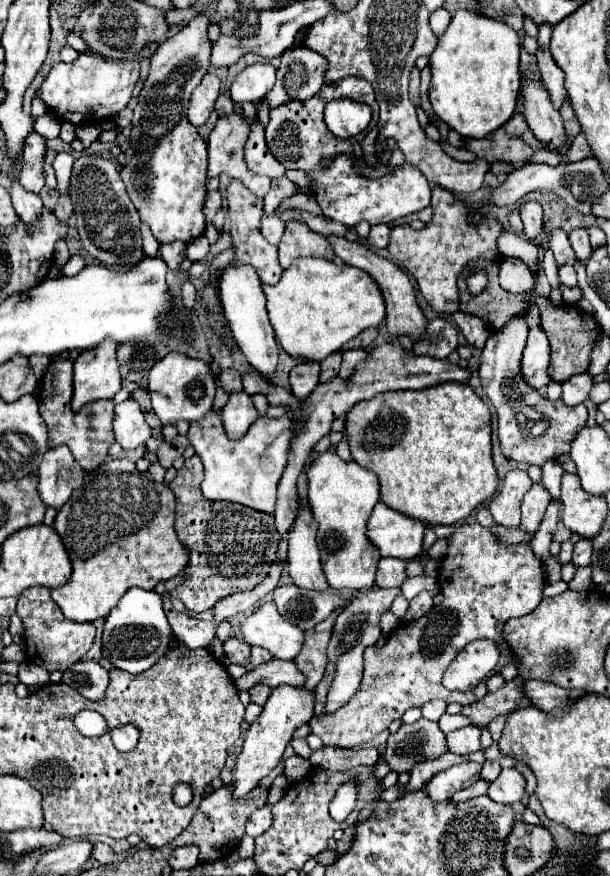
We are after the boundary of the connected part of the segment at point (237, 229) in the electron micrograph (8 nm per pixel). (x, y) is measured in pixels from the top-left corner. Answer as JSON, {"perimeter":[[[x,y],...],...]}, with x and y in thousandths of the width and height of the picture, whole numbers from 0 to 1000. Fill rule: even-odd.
{"perimeter":[[[380,205],[374,210],[370,217],[370,237],[374,237],[374,247],[377,247],[377,269],[380,269],[380,283],[384,283],[384,295],[380,295],[380,304],[397,304],[397,301],[410,301],[420,306],[426,322],[443,324],[443,315],[446,315],[446,324],[452,324],[459,320],[462,313],[462,304],[456,301],[456,285],[452,281],[446,281],[426,265],[426,251],[433,244],[433,228],[420,221],[413,221],[393,205]]]}

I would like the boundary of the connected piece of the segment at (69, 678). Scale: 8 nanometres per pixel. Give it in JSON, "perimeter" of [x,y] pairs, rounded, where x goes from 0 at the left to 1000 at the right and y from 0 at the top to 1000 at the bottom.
{"perimeter":[[[131,753],[105,767],[102,779],[121,783],[121,788],[144,799],[170,799],[170,790],[177,785],[177,765],[154,753]]]}

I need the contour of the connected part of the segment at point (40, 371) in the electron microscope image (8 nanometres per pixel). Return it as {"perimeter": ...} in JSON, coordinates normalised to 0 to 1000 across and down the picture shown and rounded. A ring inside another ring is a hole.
{"perimeter":[[[54,405],[48,409],[48,416],[61,433],[66,434],[82,416],[82,410],[70,405]]]}

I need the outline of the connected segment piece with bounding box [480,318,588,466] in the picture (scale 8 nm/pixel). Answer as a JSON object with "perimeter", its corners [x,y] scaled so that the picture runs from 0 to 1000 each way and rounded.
{"perimeter":[[[843,363],[823,381],[803,381],[787,409],[787,436],[816,473],[816,502],[823,521],[833,525],[872,525],[872,530],[889,532],[895,525],[915,525],[934,516],[934,505],[957,489],[964,468],[957,461],[938,466],[921,457],[902,459],[849,432],[849,416],[862,395],[862,384],[862,363]]]}

